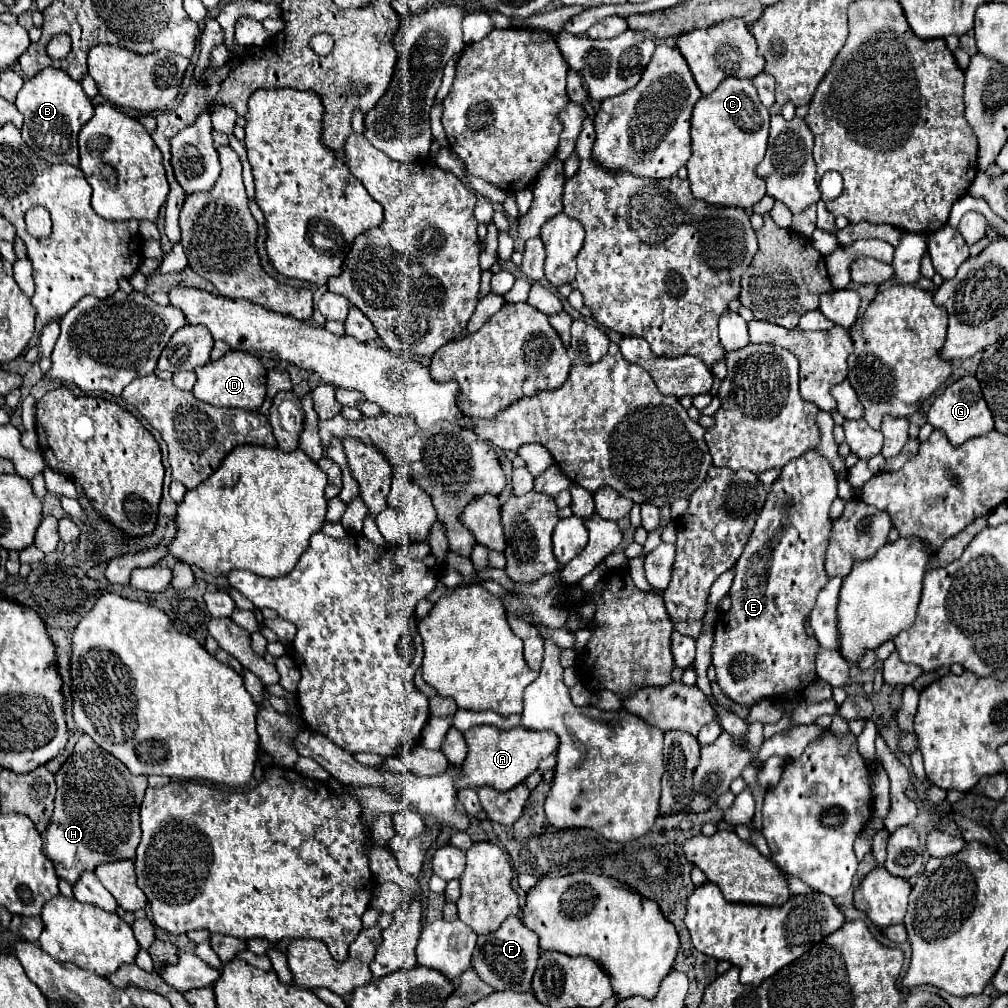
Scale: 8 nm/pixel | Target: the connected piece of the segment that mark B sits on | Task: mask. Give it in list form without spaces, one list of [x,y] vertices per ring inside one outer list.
[[[43,68],[41,74],[25,80],[15,106],[25,116],[23,140],[35,154],[51,164],[79,164],[77,134],[93,116],[93,104],[79,82],[57,68]]]

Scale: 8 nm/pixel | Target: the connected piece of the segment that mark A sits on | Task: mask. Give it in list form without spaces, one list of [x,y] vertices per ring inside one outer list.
[[[473,726],[465,734],[467,742],[467,758],[461,766],[461,776],[455,778],[453,786],[457,790],[463,788],[481,788],[491,786],[497,792],[507,792],[513,786],[521,784],[531,772],[537,770],[539,762],[559,748],[559,738],[551,730],[527,730],[527,728],[513,728],[513,730],[499,730],[497,726]]]

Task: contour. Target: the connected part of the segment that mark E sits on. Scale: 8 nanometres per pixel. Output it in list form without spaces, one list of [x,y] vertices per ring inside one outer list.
[[[815,450],[805,452],[805,456],[799,456],[797,460],[791,460],[789,464],[785,464],[785,468],[781,470],[781,476],[773,482],[771,492],[767,496],[767,502],[755,522],[753,534],[745,546],[745,552],[741,554],[741,558],[737,560],[737,574],[733,580],[733,586],[729,590],[729,596],[733,600],[729,612],[721,614],[719,620],[715,622],[715,642],[713,642],[713,666],[717,670],[717,684],[721,686],[721,690],[735,702],[739,704],[751,704],[757,698],[777,698],[783,694],[801,694],[815,678],[815,652],[817,652],[817,640],[809,638],[805,632],[805,618],[807,614],[813,610],[813,604],[817,600],[817,592],[827,584],[829,576],[825,572],[825,554],[827,554],[827,546],[829,546],[829,532],[831,532],[831,520],[829,520],[829,508],[833,504],[833,500],[837,498],[837,476],[835,470],[831,466],[831,462],[823,456],[819,456]]]

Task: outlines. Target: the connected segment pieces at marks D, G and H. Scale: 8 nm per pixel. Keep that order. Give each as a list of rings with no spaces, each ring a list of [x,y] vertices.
[[[227,352],[217,362],[209,362],[195,370],[197,384],[193,386],[193,396],[205,404],[219,408],[241,408],[241,410],[259,410],[265,392],[267,392],[267,370],[261,360],[249,352]]]
[[[967,376],[967,378],[961,378],[957,382],[953,382],[931,406],[929,414],[929,424],[933,428],[941,428],[949,442],[953,446],[959,446],[963,444],[965,440],[969,438],[975,438],[975,436],[983,436],[987,434],[989,430],[993,430],[993,414],[991,410],[987,408],[987,402],[981,394],[981,388],[979,388],[979,382],[975,376]]]
[[[79,736],[73,754],[55,774],[55,782],[55,810],[41,836],[61,880],[73,886],[83,872],[93,872],[99,864],[135,858],[135,848],[141,840],[139,806],[147,790],[147,776],[131,774],[89,736]]]

